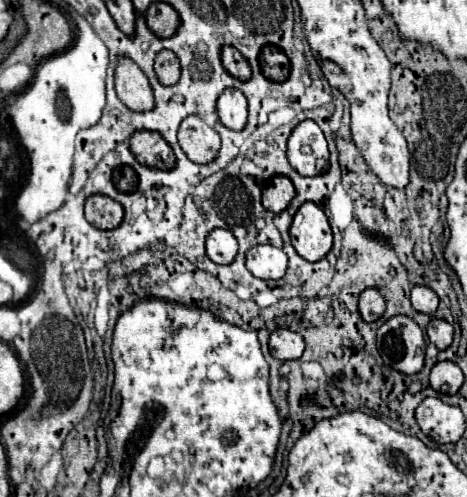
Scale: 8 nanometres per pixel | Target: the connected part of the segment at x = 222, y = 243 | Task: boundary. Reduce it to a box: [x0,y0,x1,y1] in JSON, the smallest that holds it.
[206,228,238,264]

